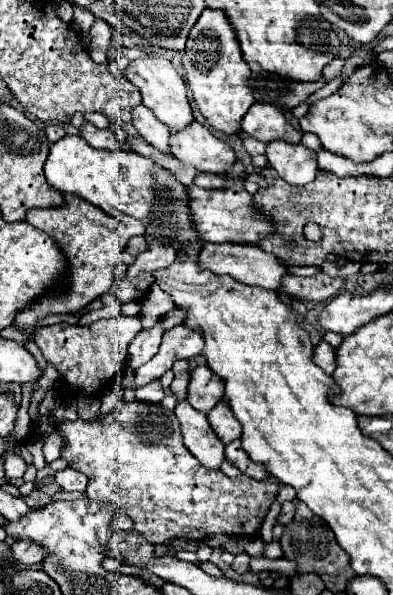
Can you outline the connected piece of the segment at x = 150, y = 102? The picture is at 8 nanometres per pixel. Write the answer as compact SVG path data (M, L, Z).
M149 54L147 58L139 58L127 64L123 76L135 84L141 92L143 104L155 112L157 120L167 124L169 130L183 130L185 126L189 126L193 122L193 112L187 100L187 88L183 78L179 76L179 72L173 68L173 64L159 54Z

